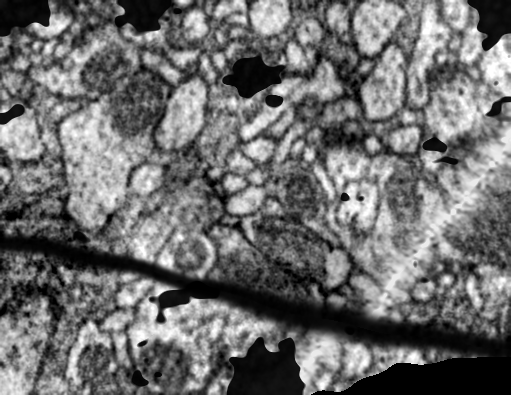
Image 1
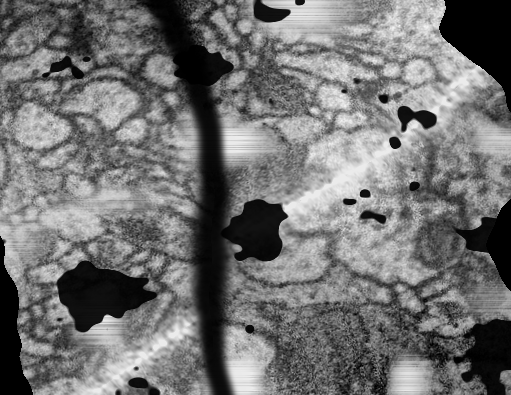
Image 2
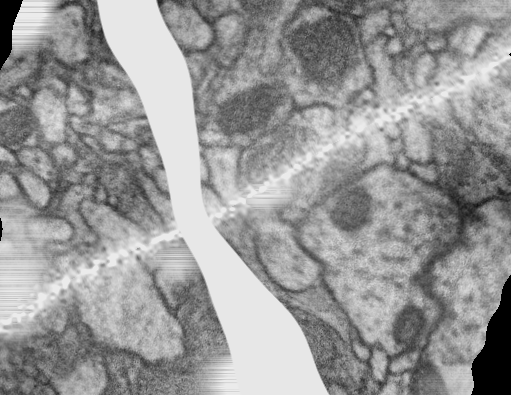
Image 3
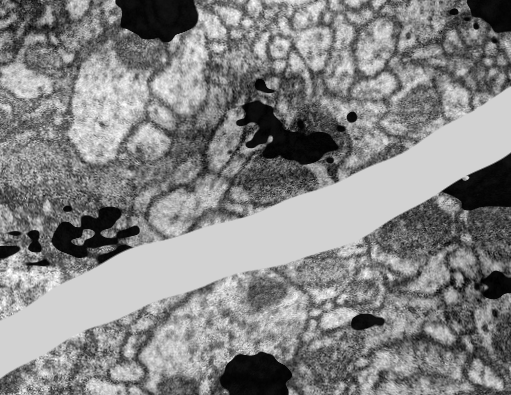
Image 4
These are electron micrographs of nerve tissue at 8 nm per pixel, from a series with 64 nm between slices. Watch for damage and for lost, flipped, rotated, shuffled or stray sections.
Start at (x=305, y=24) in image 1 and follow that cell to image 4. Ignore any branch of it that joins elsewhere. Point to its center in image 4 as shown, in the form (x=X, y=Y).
(x=306, y=17)

